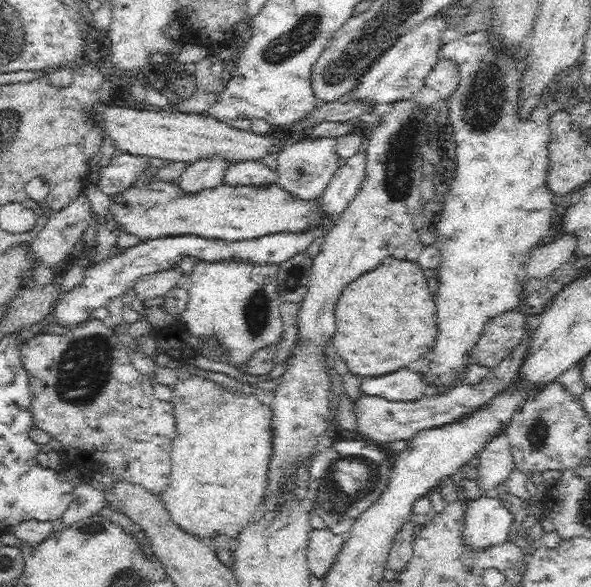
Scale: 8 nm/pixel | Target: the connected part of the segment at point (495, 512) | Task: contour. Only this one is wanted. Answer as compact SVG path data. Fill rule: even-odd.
M482 496L470 503L465 519L464 535L468 545L482 549L502 543L511 536L513 515L509 505L500 499Z

